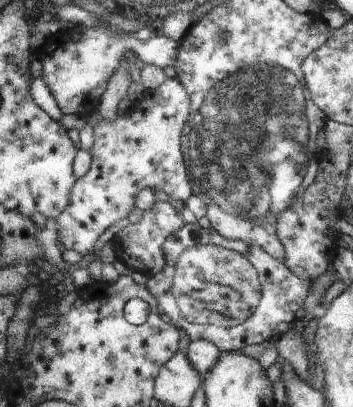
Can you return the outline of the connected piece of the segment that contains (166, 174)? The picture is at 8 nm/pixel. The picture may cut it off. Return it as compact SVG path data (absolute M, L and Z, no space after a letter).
M176 77L169 78L162 87L145 91L143 98L134 103L130 118L125 114L124 118L120 116L112 123L100 119L95 133L97 142L92 150L93 168L85 178L78 179L73 204L58 221L59 237L67 249L84 256L94 252L106 230L118 220L128 219L136 208L136 196L144 188L162 190L185 204L195 195L184 156L184 132L191 116L192 102L184 84Z

